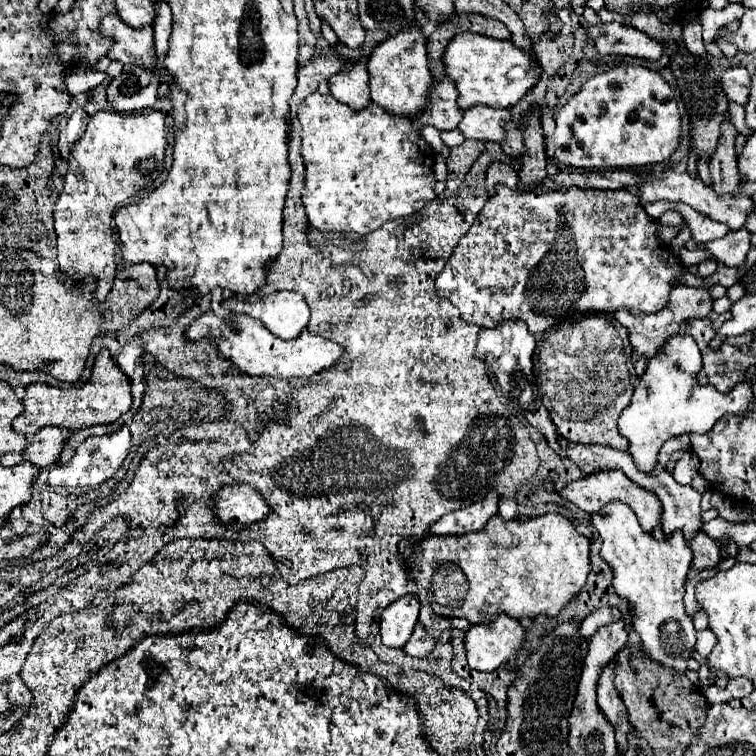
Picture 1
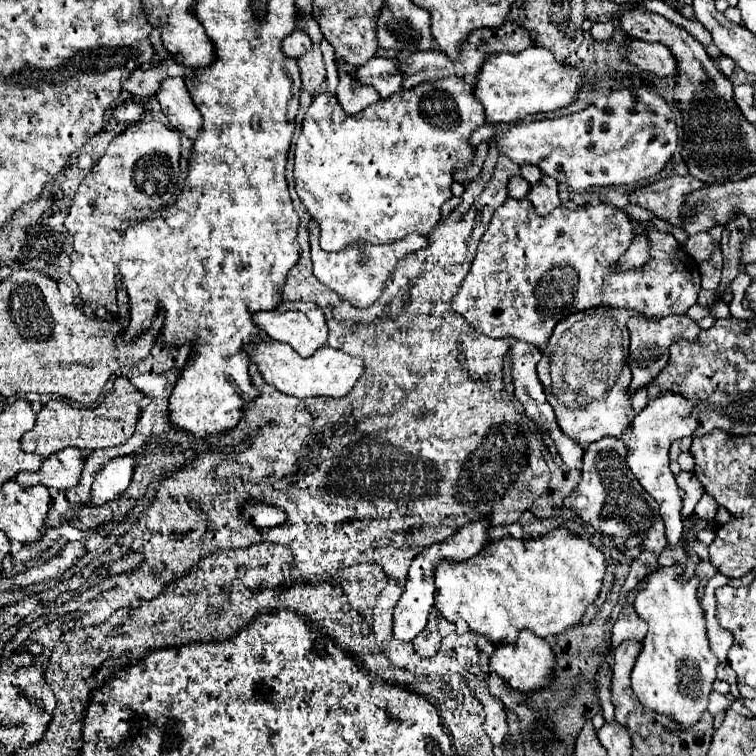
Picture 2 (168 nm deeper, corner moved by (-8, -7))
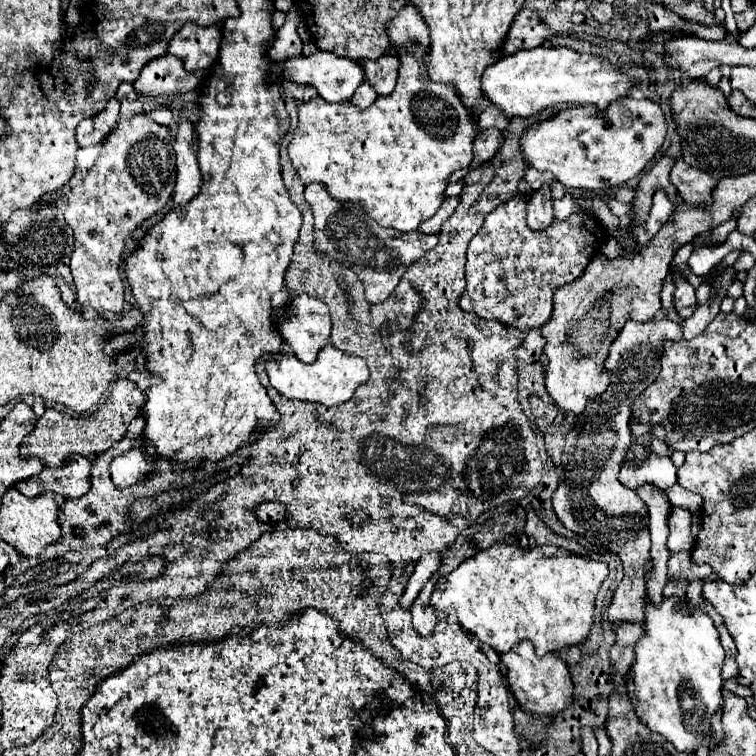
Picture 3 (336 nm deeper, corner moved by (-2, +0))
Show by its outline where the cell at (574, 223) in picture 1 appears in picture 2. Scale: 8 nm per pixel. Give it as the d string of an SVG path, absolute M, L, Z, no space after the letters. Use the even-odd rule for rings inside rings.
M507 199L505 205L497 209L485 235L479 241L473 267L459 287L459 293L453 297L453 309L487 337L515 337L537 347L549 341L553 327L557 321L561 321L561 317L599 305L635 309L647 317L685 313L697 303L697 295L701 291L699 267L695 261L678 263L675 253L679 243L675 237L659 233L651 223L645 227L645 233L649 233L653 261L649 261L641 273L637 273L637 269L633 269L633 273L613 273L617 257L621 257L621 253L625 253L629 247L629 241L637 237L637 225L639 223L631 221L623 209L605 203L581 211L571 211L561 205L553 209L549 217L537 217L537 213L533 213L533 205L527 199Z

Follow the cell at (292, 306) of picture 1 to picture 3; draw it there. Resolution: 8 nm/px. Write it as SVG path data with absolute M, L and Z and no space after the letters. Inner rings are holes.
M305 294L293 296L293 298L289 300L289 304L287 304L283 310L279 310L277 322L279 322L277 330L279 330L281 338L283 338L283 342L289 344L289 346L293 348L295 356L297 356L301 362L305 362L305 364L313 362L315 356L317 356L317 352L319 352L323 346L329 344L329 334L331 334L329 308L327 308L325 302L321 302L321 300L317 300L317 298L311 298L311 296L305 296Z

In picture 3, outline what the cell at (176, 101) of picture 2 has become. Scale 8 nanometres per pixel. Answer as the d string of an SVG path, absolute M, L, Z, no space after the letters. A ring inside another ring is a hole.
M181 116L177 126L177 136L173 142L175 156L177 156L177 184L175 184L175 204L181 206L189 202L201 188L201 176L199 176L199 164L197 164L197 152L193 142L193 124Z

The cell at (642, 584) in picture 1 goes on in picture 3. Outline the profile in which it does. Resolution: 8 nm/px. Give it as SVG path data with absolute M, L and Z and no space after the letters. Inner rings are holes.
M647 596L643 608L645 608L645 624L643 624L643 632L645 632L645 634L643 634L641 640L635 644L635 662L633 662L633 668L631 668L633 696L637 698L637 702L635 702L635 712L637 712L639 720L649 726L651 732L657 732L657 734L665 736L669 742L673 742L673 746L675 746L679 752L695 752L695 748L701 744L703 736L705 736L705 734L711 734L709 718L711 718L713 712L719 708L721 698L723 698L723 696L721 696L721 684L723 684L723 680L721 680L721 664L723 664L725 652L723 652L723 646L721 646L721 642L719 642L719 632L717 632L713 620L711 620L705 612L701 612L699 608L691 608L691 606L689 606L689 600L687 600L687 598L663 596L661 604L653 604L653 600Z

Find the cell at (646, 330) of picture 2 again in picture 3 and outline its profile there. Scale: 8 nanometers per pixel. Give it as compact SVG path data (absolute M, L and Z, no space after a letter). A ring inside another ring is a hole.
M657 316L649 322L625 322L621 334L611 344L607 370L611 372L611 386L601 398L591 400L583 414L577 416L573 430L567 434L563 448L563 476L553 494L553 510L557 518L571 532L585 536L595 546L615 552L625 568L611 606L607 610L611 624L643 624L643 598L645 598L645 564L649 562L649 510L635 490L619 482L619 466L631 442L629 418L633 400L651 384L659 374L663 354L663 340L681 340L681 324L667 316ZM627 516L629 518L617 518Z

